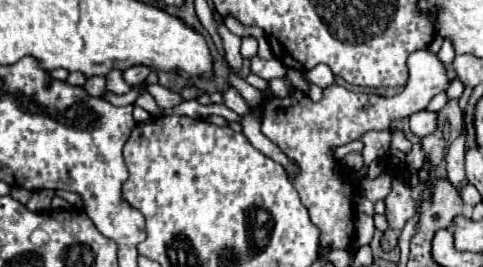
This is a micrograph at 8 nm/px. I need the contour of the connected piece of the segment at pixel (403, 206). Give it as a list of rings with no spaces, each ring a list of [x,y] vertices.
[[[394,179],[392,181],[392,191],[384,199],[386,201],[386,219],[388,219],[388,229],[384,231],[384,237],[380,239],[380,245],[384,251],[392,251],[398,245],[398,237],[410,217],[414,217],[414,199],[412,199],[412,189],[402,181]]]

